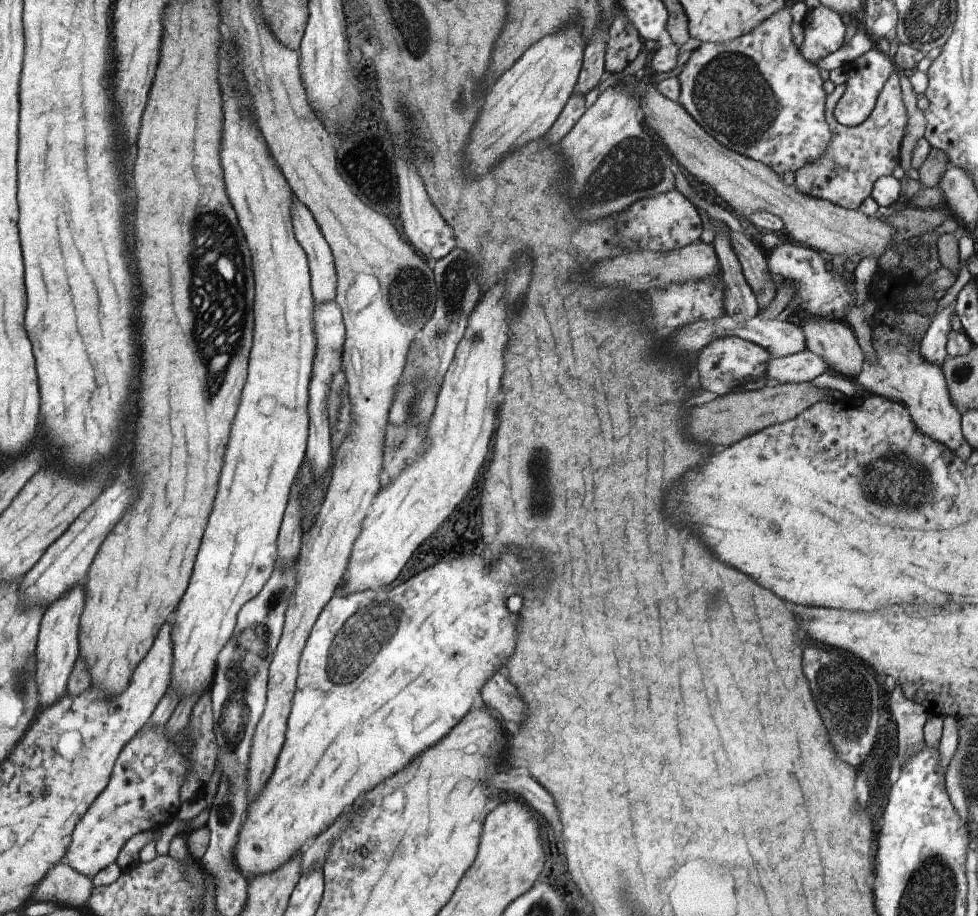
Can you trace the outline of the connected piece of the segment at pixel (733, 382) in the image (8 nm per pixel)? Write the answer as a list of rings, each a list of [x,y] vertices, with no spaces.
[[[740,337],[714,338],[700,351],[700,368],[698,368],[700,382],[706,390],[712,390],[719,395],[772,387],[779,382],[768,380],[768,376],[766,376],[766,366],[769,364],[770,358],[768,350]]]

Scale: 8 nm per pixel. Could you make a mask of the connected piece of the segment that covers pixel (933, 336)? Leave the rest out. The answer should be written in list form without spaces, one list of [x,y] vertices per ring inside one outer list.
[[[954,303],[949,304],[942,310],[938,310],[932,324],[920,340],[920,356],[928,364],[942,366],[949,355],[946,350],[948,334],[952,331],[952,316],[954,316]]]

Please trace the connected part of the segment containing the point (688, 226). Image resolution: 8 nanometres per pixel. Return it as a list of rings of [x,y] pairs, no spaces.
[[[677,189],[634,202],[634,206],[626,208],[624,212],[624,228],[622,228],[622,214],[618,220],[618,236],[622,236],[622,244],[626,244],[632,252],[680,250],[682,246],[699,242],[700,234],[702,234],[702,222],[700,222],[698,210]]]

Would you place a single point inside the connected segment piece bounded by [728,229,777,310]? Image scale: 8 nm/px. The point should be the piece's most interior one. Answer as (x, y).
(752, 257)

